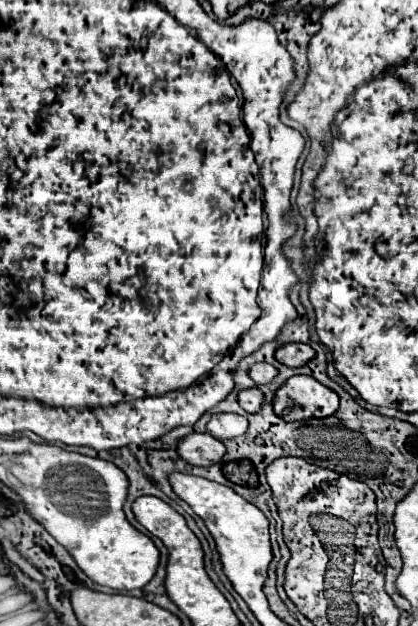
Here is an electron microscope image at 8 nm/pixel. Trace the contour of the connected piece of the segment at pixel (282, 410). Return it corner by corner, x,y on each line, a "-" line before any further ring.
291,376
273,396
273,412
287,422
327,418
337,408
337,394
311,376

